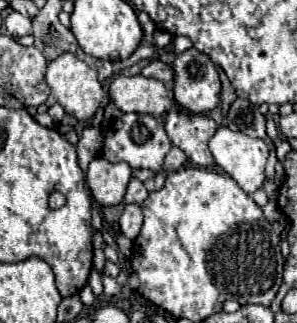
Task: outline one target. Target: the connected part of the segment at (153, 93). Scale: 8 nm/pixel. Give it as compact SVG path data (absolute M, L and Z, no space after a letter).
M117 75L109 85L109 95L123 113L161 117L173 107L171 93L165 89L165 85L143 75Z

